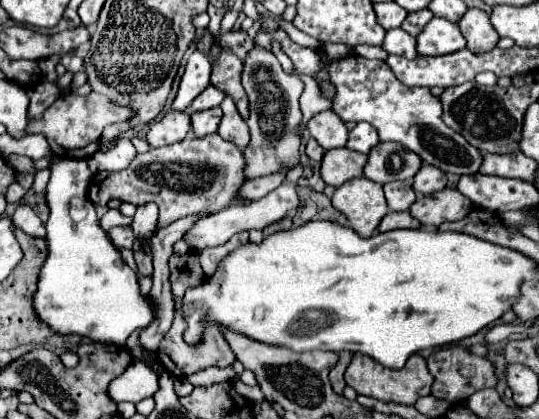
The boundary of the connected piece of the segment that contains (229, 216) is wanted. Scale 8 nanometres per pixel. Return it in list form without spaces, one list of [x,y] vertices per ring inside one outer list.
[[[281,184],[277,190],[269,192],[267,196],[263,196],[261,200],[255,200],[251,204],[245,206],[231,206],[227,210],[221,210],[219,214],[209,214],[207,218],[201,218],[187,234],[185,240],[189,244],[191,250],[203,250],[203,248],[211,248],[211,246],[221,246],[223,242],[229,240],[229,236],[239,234],[239,232],[251,232],[251,230],[263,230],[279,220],[283,220],[285,216],[293,216],[299,210],[301,202],[297,198],[295,192],[295,184]]]

